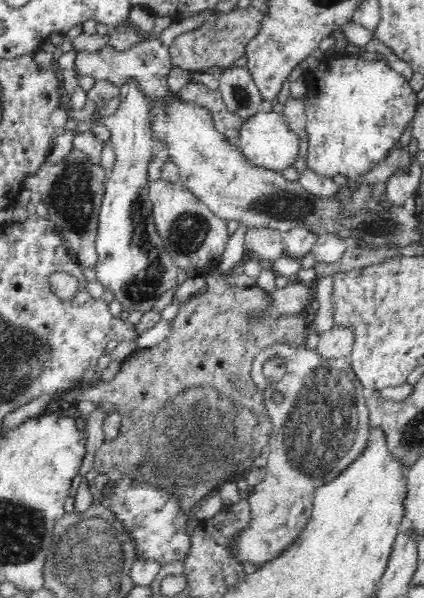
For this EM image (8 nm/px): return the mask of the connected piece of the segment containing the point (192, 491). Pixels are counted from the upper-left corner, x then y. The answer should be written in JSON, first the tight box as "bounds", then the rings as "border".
{"bounds":[62,270,307,511],"border":[[[217,270],[209,272],[206,275],[205,282],[207,285],[206,292],[203,292],[203,294],[197,293],[180,303],[179,310],[176,310],[177,314],[175,314],[175,318],[170,321],[170,332],[162,343],[151,348],[135,350],[121,362],[121,368],[119,368],[119,371],[112,380],[108,382],[99,380],[91,385],[91,387],[69,390],[62,397],[70,405],[87,401],[96,403],[109,402],[111,406],[117,408],[118,414],[122,417],[118,437],[108,441],[104,440],[95,455],[94,466],[103,476],[107,476],[107,484],[103,484],[103,489],[97,496],[111,496],[111,484],[119,478],[127,478],[127,480],[135,480],[135,484],[149,484],[151,488],[159,488],[159,492],[166,492],[168,495],[175,496],[181,510],[193,511],[204,496],[207,496],[213,490],[218,490],[226,480],[233,480],[237,476],[237,472],[243,474],[244,471],[250,469],[253,458],[257,456],[262,446],[268,444],[268,435],[271,433],[271,420],[269,419],[267,408],[263,407],[263,392],[259,392],[259,388],[255,387],[255,380],[251,380],[251,364],[255,364],[255,356],[257,354],[261,354],[261,352],[266,351],[267,348],[275,344],[285,344],[293,347],[304,345],[307,334],[307,317],[305,313],[284,314],[277,318],[263,318],[263,320],[259,320],[257,323],[251,323],[246,318],[248,312],[260,311],[266,307],[268,303],[268,300],[266,300],[267,292],[261,290],[258,286],[243,287],[230,285],[223,280],[223,273]]]}

